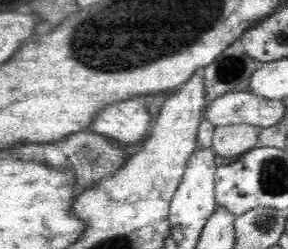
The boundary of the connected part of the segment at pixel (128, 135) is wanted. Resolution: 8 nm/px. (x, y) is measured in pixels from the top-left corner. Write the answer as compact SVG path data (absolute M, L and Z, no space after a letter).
M140 99L110 105L94 119L92 133L115 139L122 147L136 145L151 131L154 119Z

